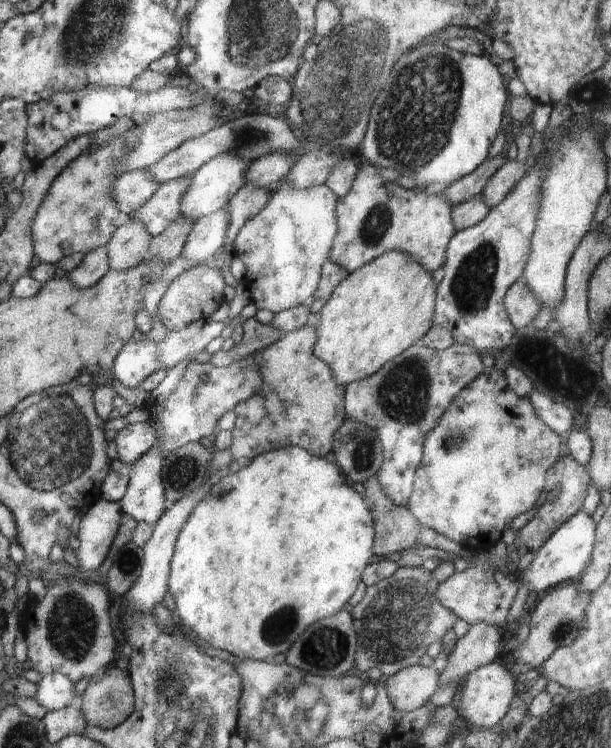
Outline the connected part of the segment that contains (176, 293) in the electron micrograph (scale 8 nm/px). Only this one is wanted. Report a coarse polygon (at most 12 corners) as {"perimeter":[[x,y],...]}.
{"perimeter":[[212,264],[180,273],[158,305],[179,331],[220,307],[226,285]]}

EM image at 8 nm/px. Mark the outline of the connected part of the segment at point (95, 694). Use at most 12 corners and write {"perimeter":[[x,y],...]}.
{"perimeter":[[112,663],[81,694],[86,724],[111,729],[134,712],[128,670]]}

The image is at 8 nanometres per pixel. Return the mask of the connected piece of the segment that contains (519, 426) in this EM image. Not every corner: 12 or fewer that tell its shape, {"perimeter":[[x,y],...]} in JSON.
{"perimeter":[[484,367],[426,435],[408,510],[489,551],[562,456]]}

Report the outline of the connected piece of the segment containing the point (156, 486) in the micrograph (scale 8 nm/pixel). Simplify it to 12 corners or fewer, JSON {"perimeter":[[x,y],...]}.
{"perimeter":[[154,445],[129,472],[121,510],[155,525],[167,509]]}

